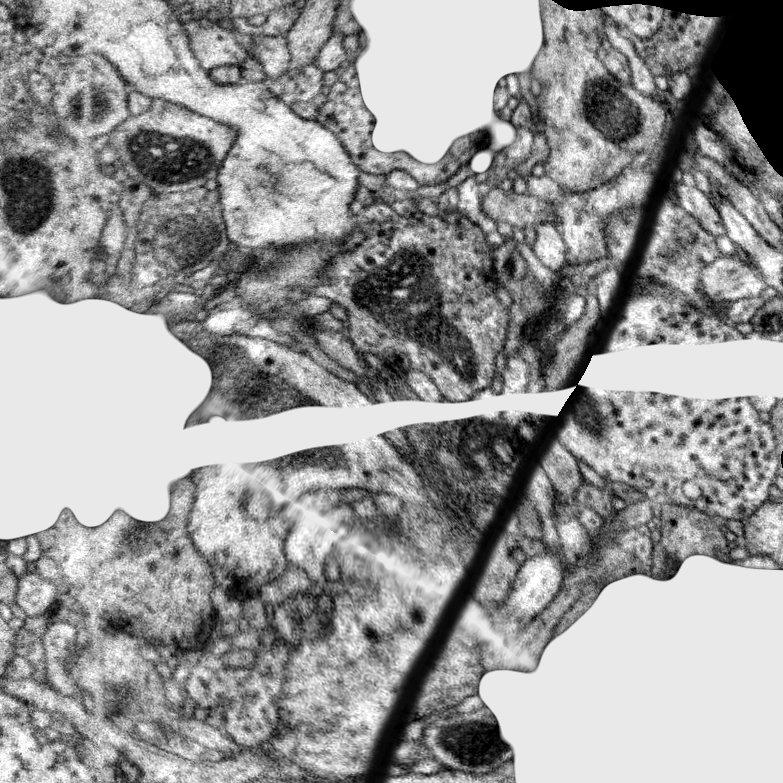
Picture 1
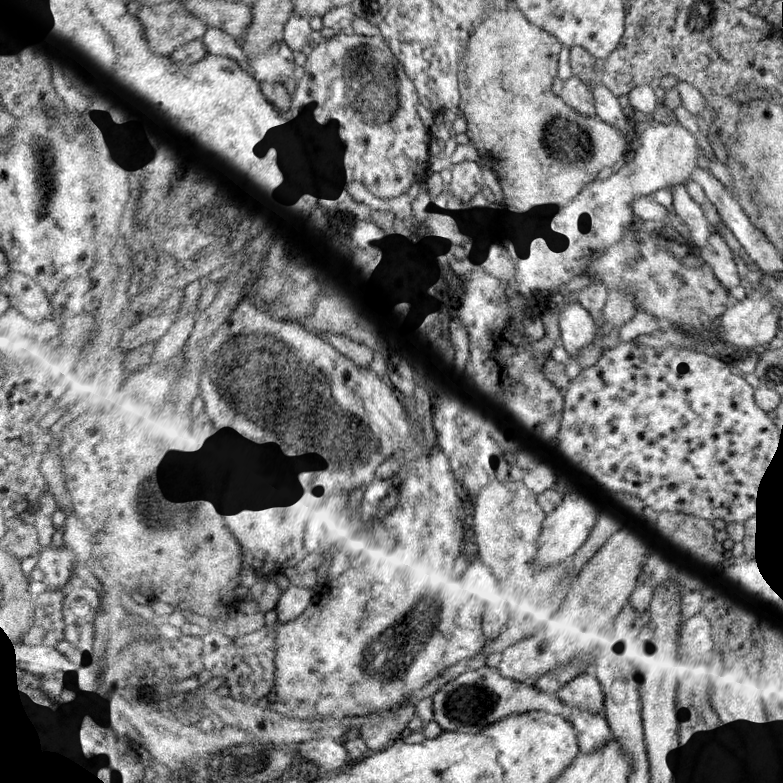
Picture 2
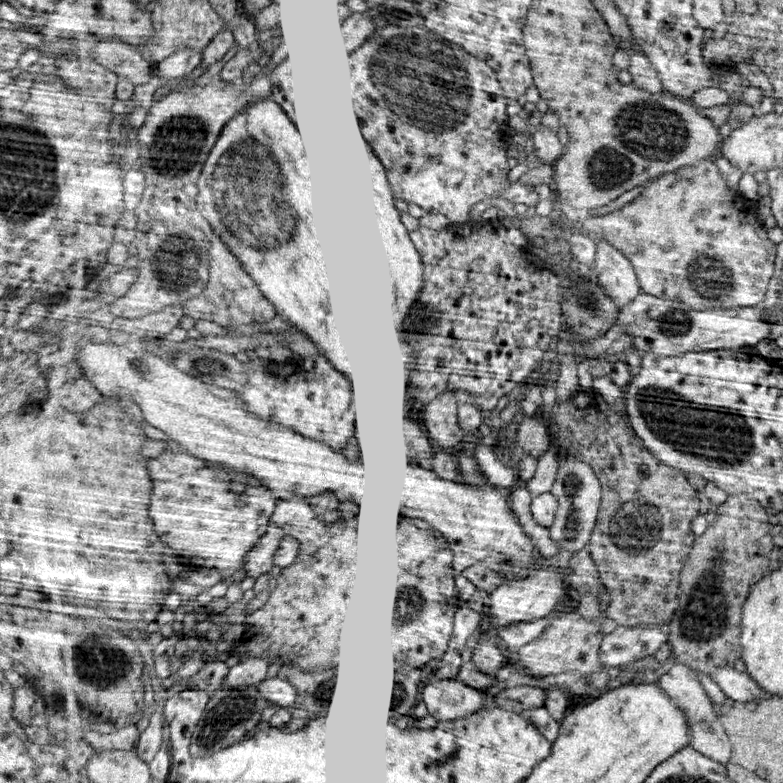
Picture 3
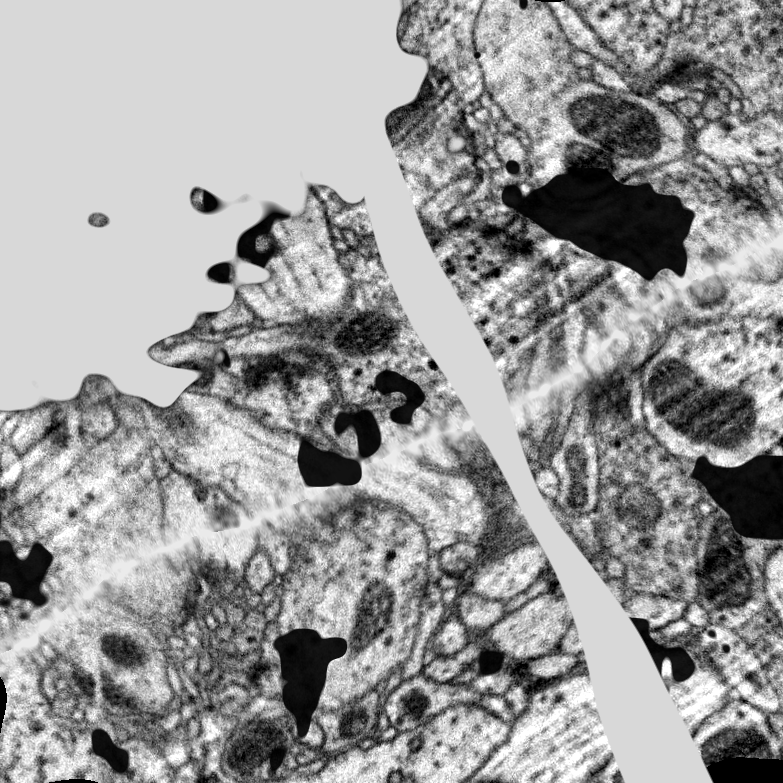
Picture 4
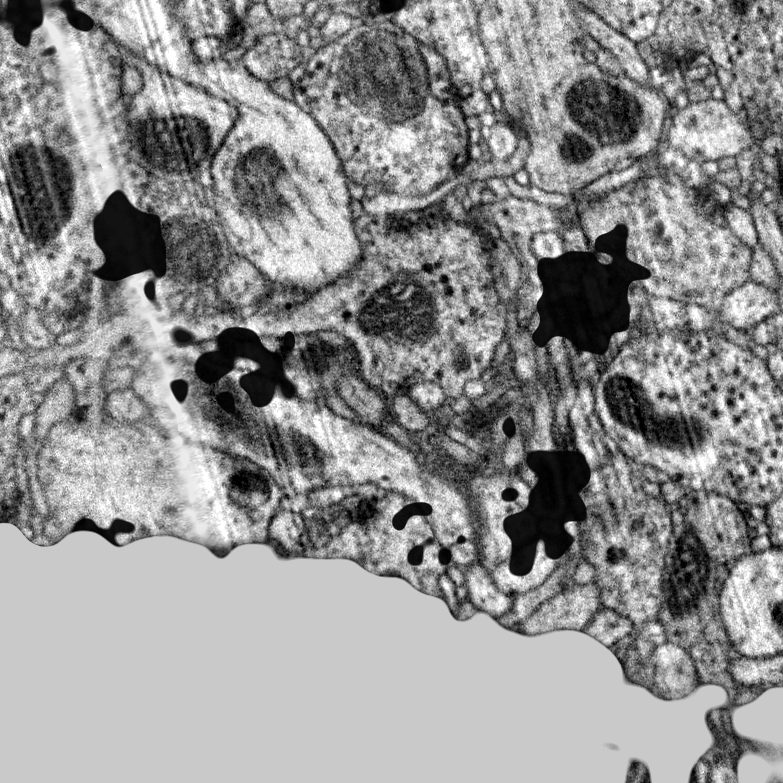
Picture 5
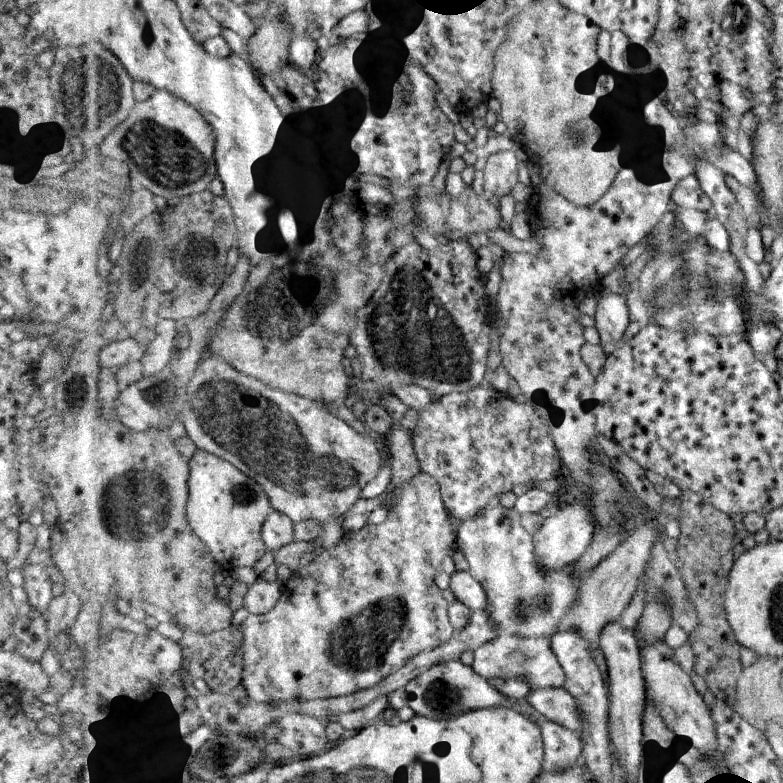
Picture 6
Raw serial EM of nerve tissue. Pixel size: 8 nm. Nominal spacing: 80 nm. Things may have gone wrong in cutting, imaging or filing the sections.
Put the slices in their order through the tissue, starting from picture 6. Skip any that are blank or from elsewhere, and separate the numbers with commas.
6, 2, 1, 5, 4, 3

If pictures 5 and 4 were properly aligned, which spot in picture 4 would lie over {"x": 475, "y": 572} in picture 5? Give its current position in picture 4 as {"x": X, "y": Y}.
{"x": 466, "y": 575}

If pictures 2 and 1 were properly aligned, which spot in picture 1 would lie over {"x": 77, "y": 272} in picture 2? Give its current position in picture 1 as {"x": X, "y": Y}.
{"x": 49, "y": 276}

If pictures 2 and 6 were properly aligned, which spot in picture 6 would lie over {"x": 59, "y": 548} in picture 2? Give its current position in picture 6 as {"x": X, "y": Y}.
{"x": 39, "y": 553}

